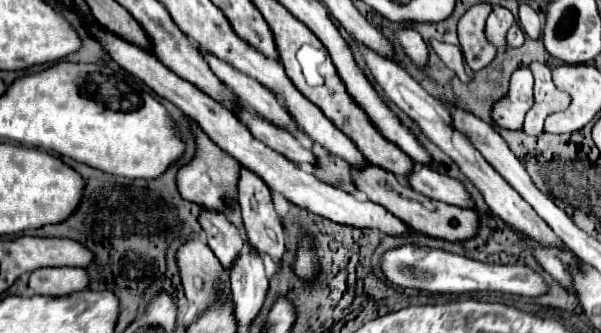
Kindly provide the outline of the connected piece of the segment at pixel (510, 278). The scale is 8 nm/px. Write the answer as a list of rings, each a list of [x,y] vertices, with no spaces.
[[[402,244],[382,254],[380,272],[388,284],[414,288],[432,294],[472,294],[472,292],[508,292],[520,296],[538,296],[548,290],[542,278],[528,266],[496,266],[466,256],[458,256],[440,248]]]

